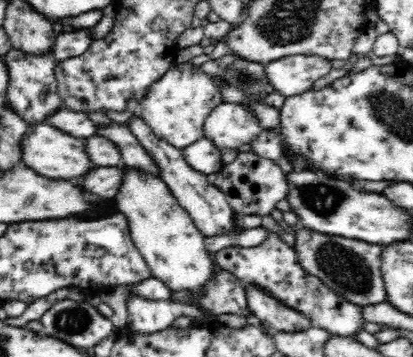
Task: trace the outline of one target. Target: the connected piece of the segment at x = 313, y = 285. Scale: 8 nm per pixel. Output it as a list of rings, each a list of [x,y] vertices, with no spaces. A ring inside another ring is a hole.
[[[269,232],[269,238],[258,246],[229,245],[214,253],[214,257],[220,269],[230,272],[244,284],[253,283],[271,291],[287,306],[309,317],[311,327],[324,328],[340,337],[356,337],[356,334],[365,330],[368,320],[363,317],[363,307],[337,296],[319,278],[304,272],[295,249],[281,241],[275,233]]]

